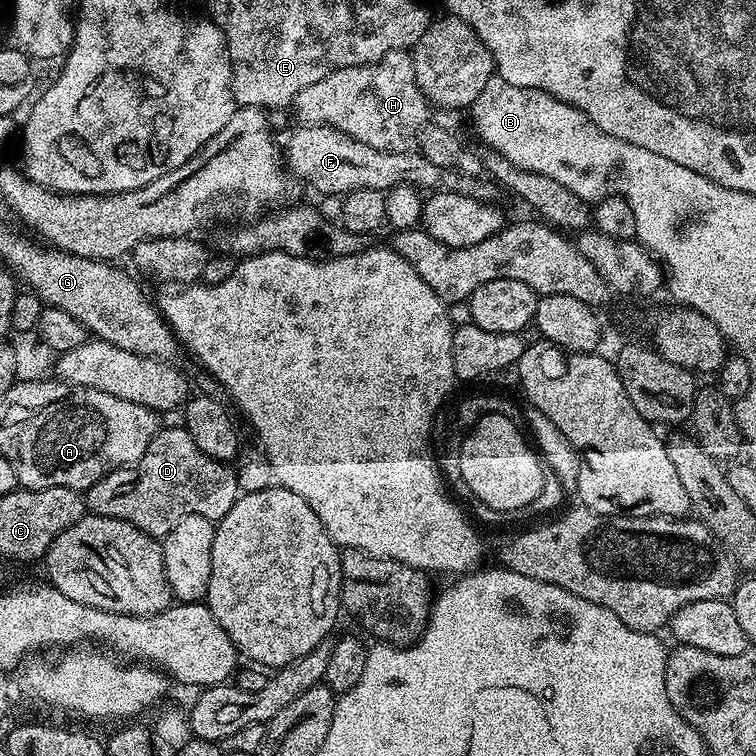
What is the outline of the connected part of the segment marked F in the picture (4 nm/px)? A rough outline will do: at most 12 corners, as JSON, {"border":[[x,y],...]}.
{"border":[[325,124],[282,140],[293,177],[328,196],[400,185],[495,201],[498,185],[383,152]]}

